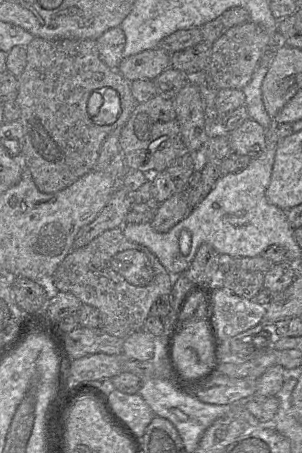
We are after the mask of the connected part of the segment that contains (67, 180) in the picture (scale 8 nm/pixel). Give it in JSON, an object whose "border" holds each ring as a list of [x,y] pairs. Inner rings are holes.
{"border":[[[34,38],[34,40],[26,47],[27,50],[27,64],[23,73],[18,77],[18,93],[16,102],[20,107],[19,122],[23,127],[24,143],[21,155],[21,162],[25,169],[26,174],[34,181],[37,188],[46,194],[56,193],[65,189],[73,184],[79,178],[90,172],[95,168],[99,153],[105,139],[116,129],[122,127],[129,120],[133,110],[138,102],[134,98],[131,90],[131,82],[127,80],[117,69],[111,69],[102,60],[97,47],[96,40],[94,39],[59,39],[59,40],[46,40],[42,38]],[[106,89],[115,89],[120,96],[121,111],[115,123],[111,125],[97,125],[93,122],[93,115],[97,114],[103,104],[103,93]]]}

